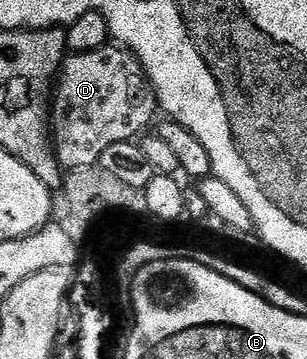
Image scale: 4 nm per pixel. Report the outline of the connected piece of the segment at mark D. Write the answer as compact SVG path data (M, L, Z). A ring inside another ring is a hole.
M109 43L98 51L72 53L65 57L54 85L54 100L50 106L50 136L60 168L71 171L97 164L102 151L114 147L114 143L139 138L145 132L143 129L152 120L157 120L156 113L158 114L156 92L152 90L152 83L148 80L142 63L127 47Z

